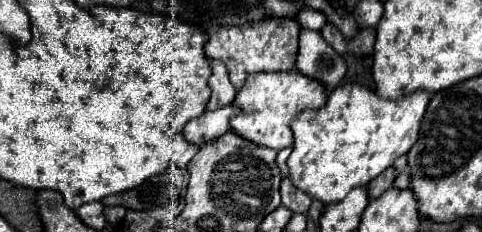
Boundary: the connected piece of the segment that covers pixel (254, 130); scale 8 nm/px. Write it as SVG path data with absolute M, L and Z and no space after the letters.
M289 71L289 73L261 73L261 75L251 75L249 83L237 93L233 105L241 109L237 117L231 119L231 131L237 133L239 137L261 145L269 147L275 151L281 151L285 147L293 145L293 133L289 129L291 119L305 111L305 109L317 109L323 107L327 101L327 89L317 83L315 79L309 79L301 75L299 71Z

